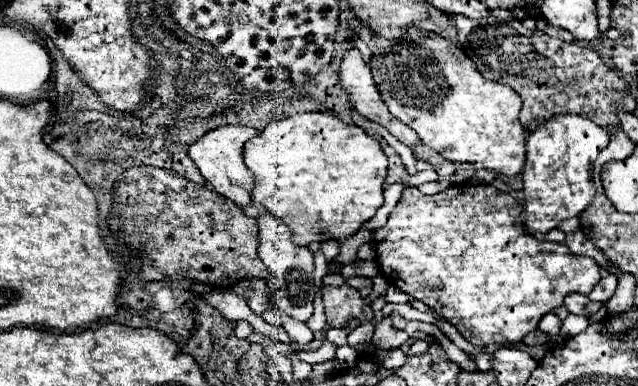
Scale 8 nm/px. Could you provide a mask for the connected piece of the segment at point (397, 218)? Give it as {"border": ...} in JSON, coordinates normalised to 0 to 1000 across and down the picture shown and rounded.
{"border":[[[718,477],[718,482],[705,482],[696,497],[683,503],[683,508],[665,508],[655,487],[636,487],[630,503],[630,518],[621,528],[621,539],[614,544],[608,580],[596,596],[586,601],[586,632],[589,632],[589,679],[596,705],[618,736],[624,741],[630,756],[661,777],[668,793],[674,793],[687,819],[693,819],[699,834],[712,839],[718,850],[718,860],[743,896],[765,896],[765,891],[812,891],[818,886],[818,876],[843,850],[843,834],[850,829],[850,819],[856,819],[859,808],[871,803],[887,762],[906,756],[906,762],[922,762],[940,725],[940,689],[934,684],[934,674],[918,668],[918,663],[900,663],[887,632],[875,632],[875,627],[850,627],[843,617],[837,617],[831,601],[824,601],[821,591],[821,570],[818,570],[821,539],[818,528],[803,513],[799,503],[784,497],[781,487],[768,482],[768,477]]]}

